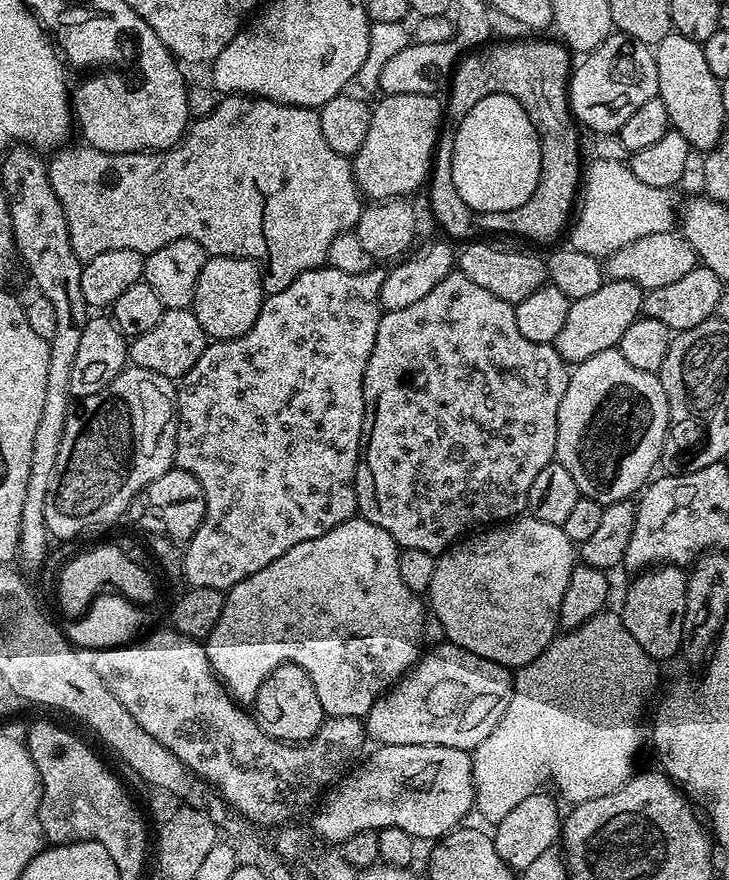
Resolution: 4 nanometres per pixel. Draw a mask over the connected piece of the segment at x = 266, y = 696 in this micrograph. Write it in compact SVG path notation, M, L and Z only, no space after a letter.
M279 664L268 675L266 682L262 682L254 701L254 715L260 722L260 728L270 738L299 745L314 738L326 719L314 682L310 682L310 674L297 664Z

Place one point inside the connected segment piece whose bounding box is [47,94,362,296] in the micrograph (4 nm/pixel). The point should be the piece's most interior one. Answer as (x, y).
(254, 178)

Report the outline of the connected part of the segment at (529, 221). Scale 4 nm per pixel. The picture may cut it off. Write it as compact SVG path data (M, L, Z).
M533 38L515 39L504 42L504 54L502 58L512 58L508 56L510 52L516 52L516 58L522 60L522 52L526 58L536 58L536 66L538 74L532 76L532 86L522 88L520 84L510 84L510 93L514 98L518 98L522 102L522 106L528 112L536 133L540 135L540 177L538 178L538 186L534 190L534 194L530 194L530 198L526 198L526 202L522 202L522 206L518 206L514 210L506 210L505 212L481 212L478 216L478 224L485 228L488 232L513 232L516 236L525 236L528 240L533 240L536 244L548 244L561 239L556 228L567 229L570 224L570 217L574 212L574 205L578 200L578 189L582 184L582 164L580 168L580 140L576 137L576 132L572 129L574 125L574 117L570 111L568 102L568 82L570 73L574 67L573 57L570 55L569 49L563 43L552 40L532 40Z

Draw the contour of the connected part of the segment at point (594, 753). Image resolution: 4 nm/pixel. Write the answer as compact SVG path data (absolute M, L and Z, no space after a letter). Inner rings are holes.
M615 611L599 612L597 616L592 616L582 626L557 635L552 643L546 646L546 650L542 650L542 654L538 654L538 658L534 658L534 662L530 662L525 668L521 668L515 673L510 702L506 706L505 713L498 720L498 724L494 726L494 730L490 731L490 736L479 742L476 748L470 752L472 781L476 791L475 811L477 813L480 811L481 818L489 820L489 825L495 826L502 822L502 818L506 818L506 814L510 814L510 810L514 810L514 806L518 806L518 802L530 798L535 792L547 789L547 784L553 784L557 788L555 791L558 793L559 799L561 801L569 800L569 805L572 806L593 801L594 798L605 797L606 794L618 791L624 783L631 779L638 768L636 755L639 754L640 747L644 744L644 728L640 725L640 719L643 718L644 707L647 706L648 699L651 698L652 691L655 690L656 683L660 680L660 672L656 668L659 668L657 661L652 660L650 654L646 654L646 650L642 650L642 646L638 646L638 642L634 642L630 630L626 630L622 618Z

